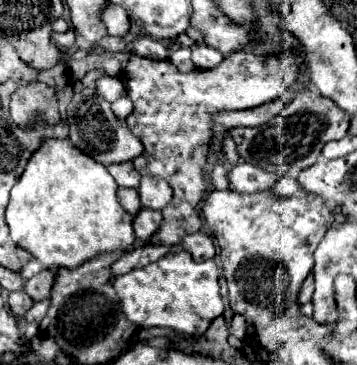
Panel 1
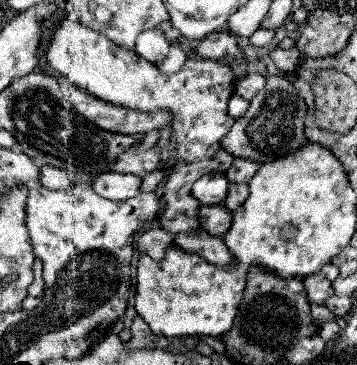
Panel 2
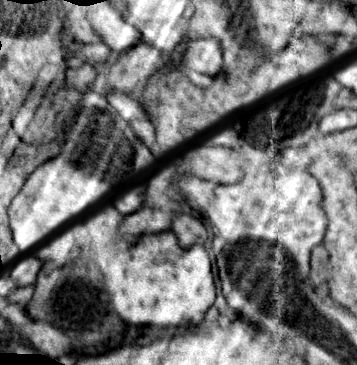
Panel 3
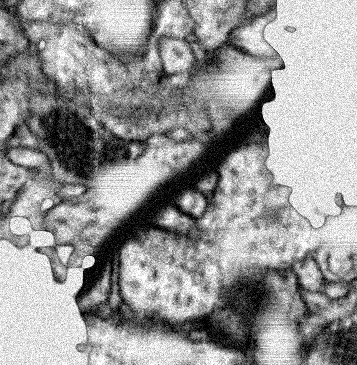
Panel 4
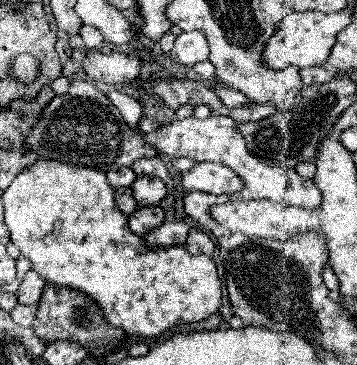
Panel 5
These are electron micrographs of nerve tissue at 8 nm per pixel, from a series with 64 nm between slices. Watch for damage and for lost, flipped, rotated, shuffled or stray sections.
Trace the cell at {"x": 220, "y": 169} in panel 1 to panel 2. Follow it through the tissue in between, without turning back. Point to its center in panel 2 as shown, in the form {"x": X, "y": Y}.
{"x": 151, "y": 181}

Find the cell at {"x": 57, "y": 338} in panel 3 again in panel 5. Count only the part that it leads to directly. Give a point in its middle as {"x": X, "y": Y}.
{"x": 59, "y": 356}

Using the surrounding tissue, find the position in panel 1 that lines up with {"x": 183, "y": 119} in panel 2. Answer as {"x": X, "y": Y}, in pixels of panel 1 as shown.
{"x": 183, "y": 115}

